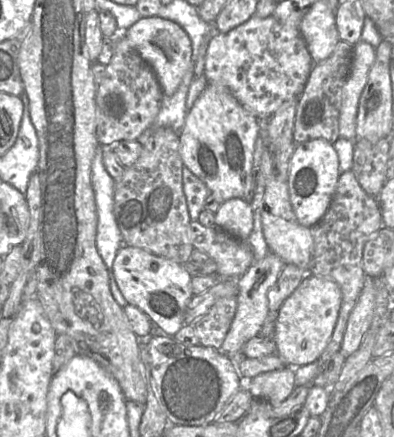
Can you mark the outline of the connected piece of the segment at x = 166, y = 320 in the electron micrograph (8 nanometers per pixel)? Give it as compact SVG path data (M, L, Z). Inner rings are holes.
M123 245L113 263L114 277L128 304L143 311L153 323L154 336L174 336L185 324L185 312L192 299L192 276L183 265L142 248Z

